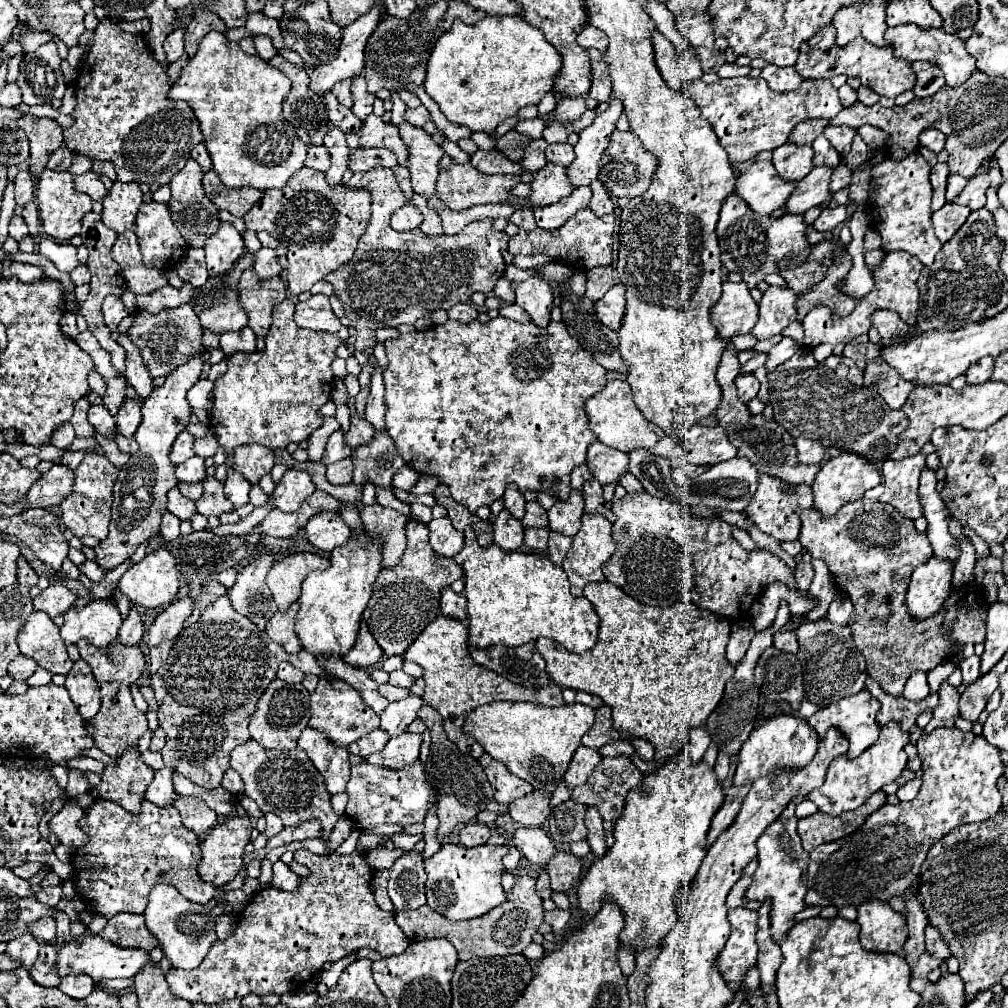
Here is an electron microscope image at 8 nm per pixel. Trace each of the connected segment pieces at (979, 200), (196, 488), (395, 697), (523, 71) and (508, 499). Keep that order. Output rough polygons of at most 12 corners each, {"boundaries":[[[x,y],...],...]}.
{"boundaries":[[[998,162],[990,174],[968,180],[956,204],[980,210],[986,204],[986,188],[1000,186]],[[178,482],[186,498],[194,502],[202,496],[200,484],[184,484]],[[382,684],[380,694],[388,702],[398,702],[410,696],[408,688]],[[522,16],[454,20],[424,88],[492,132],[554,88],[562,56]],[[514,484],[504,492],[504,508],[514,518],[524,516],[524,496]]]}

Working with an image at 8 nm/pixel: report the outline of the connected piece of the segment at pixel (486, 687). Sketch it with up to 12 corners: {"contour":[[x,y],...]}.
{"contour":[[436,616],[404,658],[424,668],[424,702],[464,754],[466,714],[496,700],[562,706],[562,688],[514,684],[470,658],[468,628]]}

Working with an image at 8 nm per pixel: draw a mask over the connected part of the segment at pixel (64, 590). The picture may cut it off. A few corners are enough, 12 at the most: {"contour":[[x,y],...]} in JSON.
{"contour":[[54,581],[34,598],[34,610],[64,614],[76,594]]}

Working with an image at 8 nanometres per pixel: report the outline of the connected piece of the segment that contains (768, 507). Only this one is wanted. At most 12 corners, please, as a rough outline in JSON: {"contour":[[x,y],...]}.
{"contour":[[760,476],[748,518],[776,540],[796,540],[798,506],[812,506],[812,488]]}

